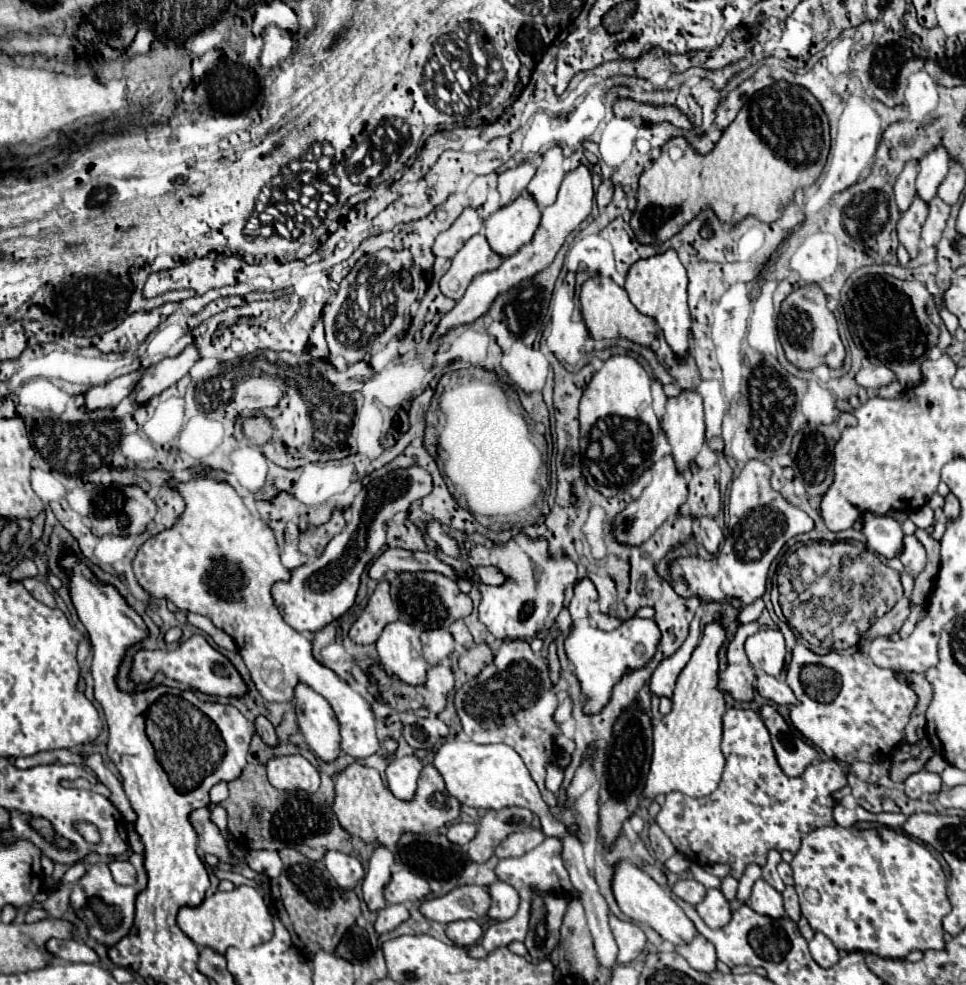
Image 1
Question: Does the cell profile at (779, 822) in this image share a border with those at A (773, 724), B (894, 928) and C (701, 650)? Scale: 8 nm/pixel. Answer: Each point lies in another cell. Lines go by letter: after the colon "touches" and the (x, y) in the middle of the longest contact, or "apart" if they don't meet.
A: touches (775, 753)
B: touches (813, 830)
C: touches (723, 767)

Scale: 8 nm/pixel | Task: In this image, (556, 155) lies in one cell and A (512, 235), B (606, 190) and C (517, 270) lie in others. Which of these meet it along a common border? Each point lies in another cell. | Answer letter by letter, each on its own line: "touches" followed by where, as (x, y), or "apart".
A: touches (533, 200)
B: apart
C: touches (556, 195)

